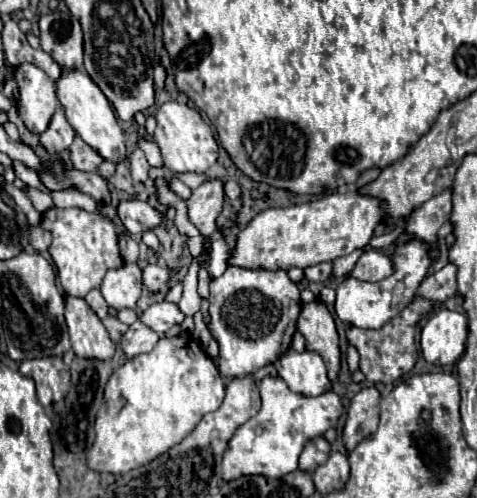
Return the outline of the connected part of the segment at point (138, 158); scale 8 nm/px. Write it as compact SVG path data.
M135 149L129 155L129 163L131 163L131 175L135 181L147 181L147 173L149 173L149 163L145 159L145 153L141 149Z

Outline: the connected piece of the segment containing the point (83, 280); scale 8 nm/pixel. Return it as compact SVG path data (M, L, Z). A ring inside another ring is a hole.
M51 207L41 215L41 227L51 233L53 243L49 247L49 255L57 267L57 275L61 287L67 295L85 297L91 289L101 287L101 279L105 271L113 267L121 267L123 257L119 253L119 239L115 233L115 225L111 219L87 213L83 209L59 209Z

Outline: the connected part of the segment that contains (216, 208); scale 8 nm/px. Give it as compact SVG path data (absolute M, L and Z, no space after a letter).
M215 179L193 189L191 197L185 199L189 221L201 231L203 237L211 237L213 231L217 229L215 217L221 213L223 197L225 197L223 183Z

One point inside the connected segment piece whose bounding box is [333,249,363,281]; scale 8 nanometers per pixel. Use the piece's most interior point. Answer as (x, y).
(342, 266)

